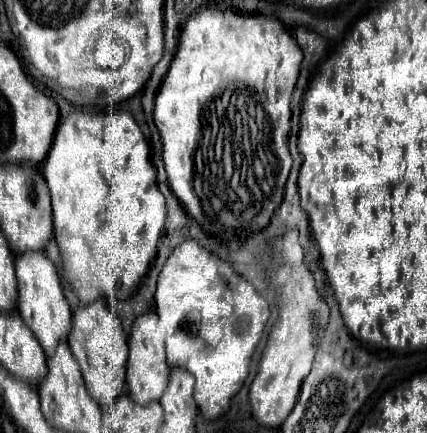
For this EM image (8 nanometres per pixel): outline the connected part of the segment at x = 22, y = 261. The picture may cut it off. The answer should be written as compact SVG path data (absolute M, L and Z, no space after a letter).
M24 253L24 257L16 257L16 279L18 279L18 313L24 319L26 327L36 335L44 355L52 357L56 345L68 341L68 333L72 327L72 313L64 297L58 271L54 263L46 257L46 253Z

